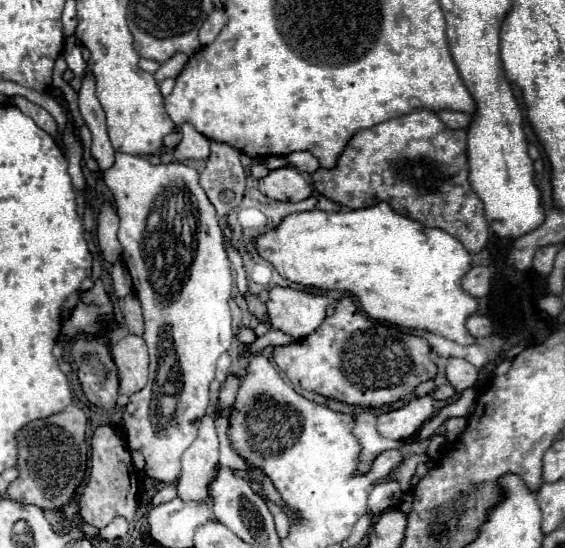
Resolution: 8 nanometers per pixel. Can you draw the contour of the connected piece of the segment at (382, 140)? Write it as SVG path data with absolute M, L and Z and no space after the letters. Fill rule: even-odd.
M420 109L358 131L346 145L344 153L338 157L336 165L332 169L320 167L312 175L312 181L318 193L342 203L348 209L366 209L374 203L386 201L400 215L408 215L426 227L440 227L450 235L456 235L456 239L460 239L460 243L464 243L470 253L480 251L488 243L490 229L484 217L484 205L468 183L466 131L448 131L444 123L440 127L440 119L434 111Z

